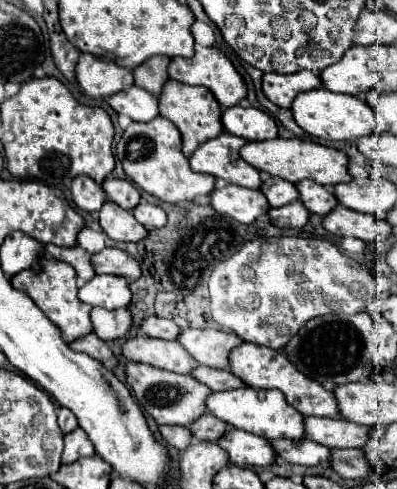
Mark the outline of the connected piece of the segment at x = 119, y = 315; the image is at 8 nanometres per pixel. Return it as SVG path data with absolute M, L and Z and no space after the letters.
M103 307L91 309L91 323L93 333L103 341L113 341L123 337L131 327L131 313L127 309L107 311Z

